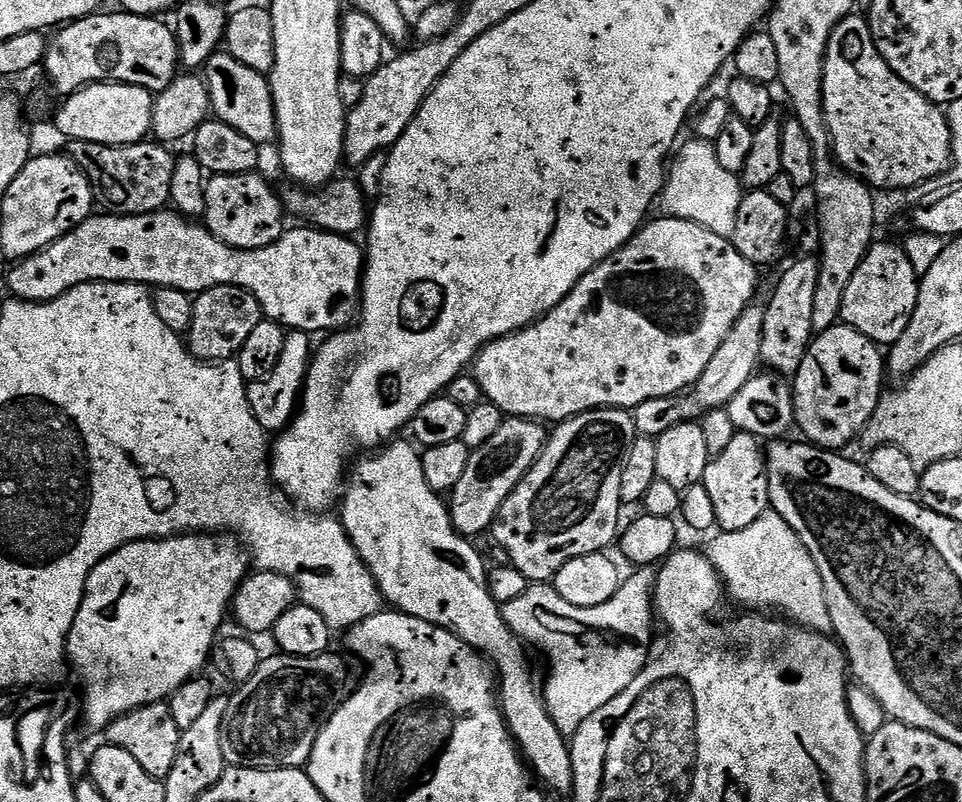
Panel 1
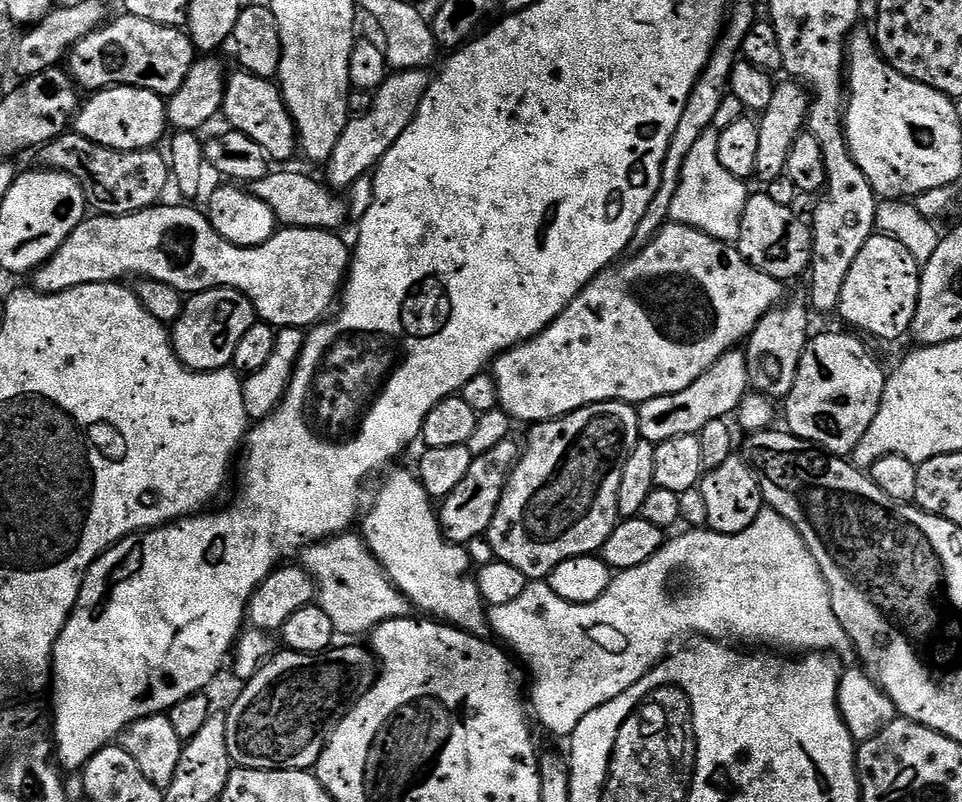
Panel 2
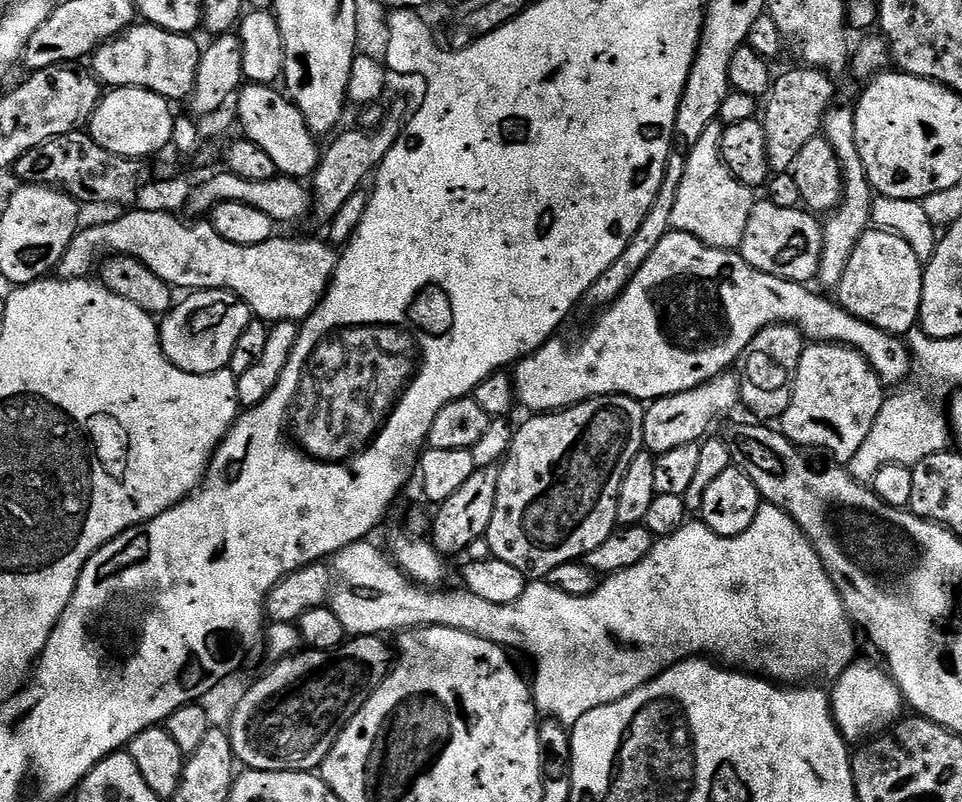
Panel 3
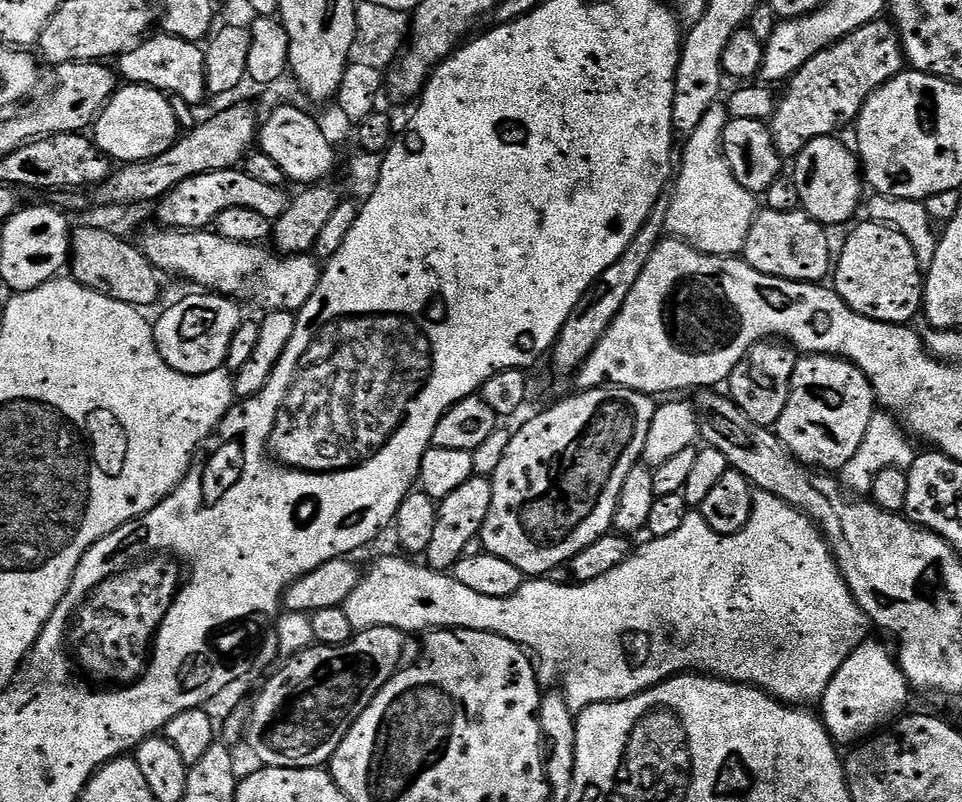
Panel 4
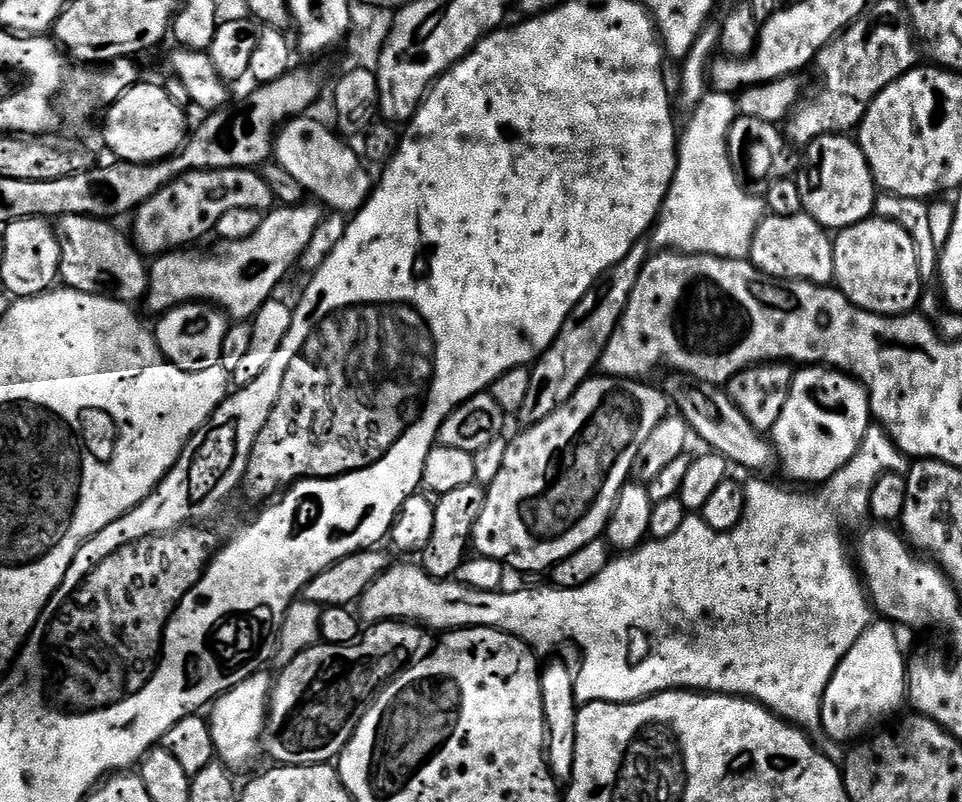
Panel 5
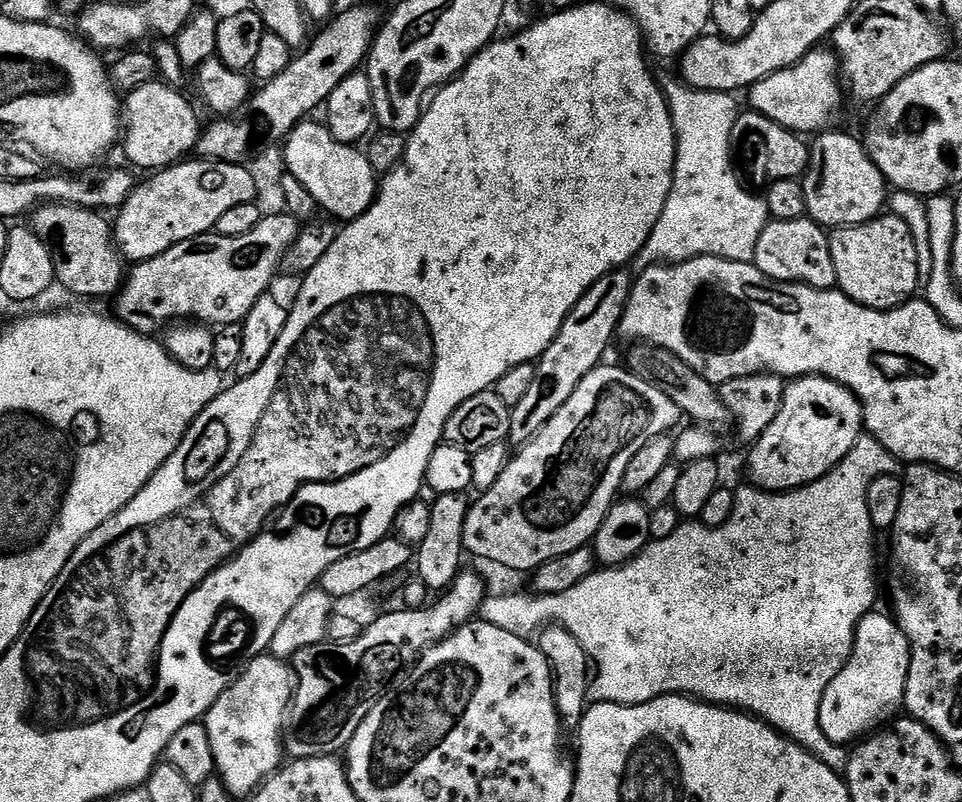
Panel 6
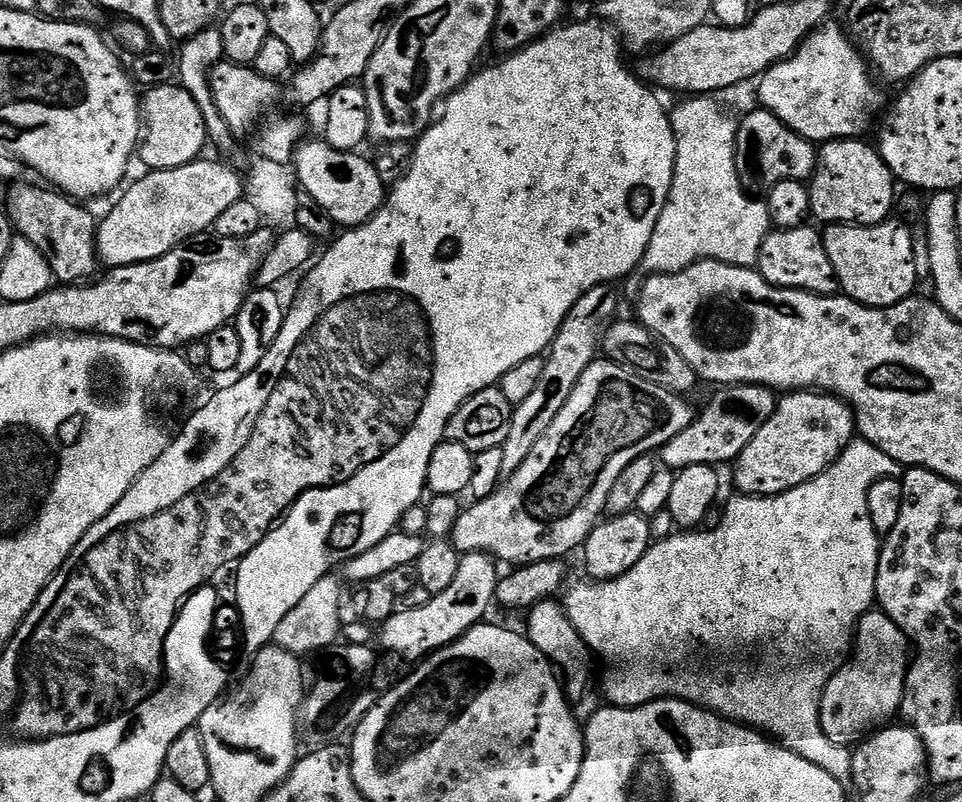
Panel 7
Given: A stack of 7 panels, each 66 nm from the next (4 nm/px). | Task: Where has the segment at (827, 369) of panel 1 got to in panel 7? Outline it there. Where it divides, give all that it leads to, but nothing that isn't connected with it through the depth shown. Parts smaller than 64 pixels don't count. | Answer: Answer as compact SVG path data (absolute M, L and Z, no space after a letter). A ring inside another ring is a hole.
M819 390L785 395L774 414L742 450L731 469L735 491L742 496L777 496L814 479L844 453L854 438L852 411L839 396ZM736 468L736 469L735 469Z

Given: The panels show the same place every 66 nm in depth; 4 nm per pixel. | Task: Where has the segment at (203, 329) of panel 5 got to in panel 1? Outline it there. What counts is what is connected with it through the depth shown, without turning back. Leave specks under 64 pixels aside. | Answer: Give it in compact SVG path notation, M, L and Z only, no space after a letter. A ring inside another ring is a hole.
M214 286L199 293L192 306L192 321L186 333L189 352L198 360L223 362L239 353L242 342L250 338L254 326L262 319L259 302L238 286Z

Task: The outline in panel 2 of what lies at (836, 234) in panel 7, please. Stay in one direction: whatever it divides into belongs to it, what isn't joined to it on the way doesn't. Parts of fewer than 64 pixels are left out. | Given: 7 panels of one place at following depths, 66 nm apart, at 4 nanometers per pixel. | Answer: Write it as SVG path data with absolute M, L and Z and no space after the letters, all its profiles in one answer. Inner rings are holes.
M872 235L866 246L862 246L858 258L854 258L850 274L846 274L838 316L849 324L849 329L865 337L877 336L880 340L907 337L918 306L921 271L922 265L916 261L914 254L910 254L910 250L906 250L906 246L902 246L902 242L898 242L898 238Z

